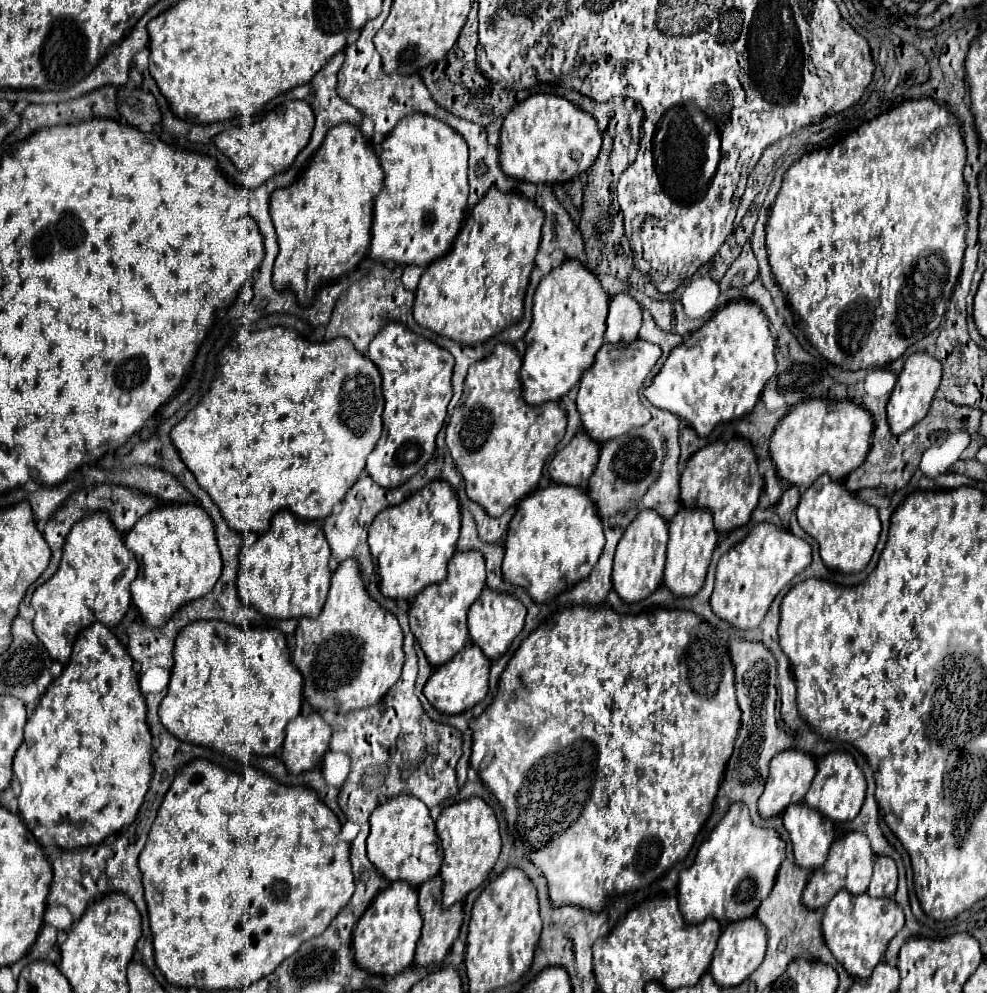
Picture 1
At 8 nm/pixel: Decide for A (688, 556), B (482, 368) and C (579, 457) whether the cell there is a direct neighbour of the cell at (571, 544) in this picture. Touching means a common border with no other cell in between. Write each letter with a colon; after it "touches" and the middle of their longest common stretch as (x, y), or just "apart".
A: apart
B: touches (526, 495)
C: touches (568, 485)

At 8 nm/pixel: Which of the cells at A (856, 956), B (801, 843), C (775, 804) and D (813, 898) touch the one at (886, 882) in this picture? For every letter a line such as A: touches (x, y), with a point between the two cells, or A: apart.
A: touches (878, 897)
B: apart
C: apart
D: touches (872, 874)

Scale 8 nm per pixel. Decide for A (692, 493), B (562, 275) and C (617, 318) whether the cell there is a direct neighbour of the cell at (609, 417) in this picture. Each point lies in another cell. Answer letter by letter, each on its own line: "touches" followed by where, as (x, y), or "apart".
A: apart
B: touches (592, 364)
C: touches (625, 343)

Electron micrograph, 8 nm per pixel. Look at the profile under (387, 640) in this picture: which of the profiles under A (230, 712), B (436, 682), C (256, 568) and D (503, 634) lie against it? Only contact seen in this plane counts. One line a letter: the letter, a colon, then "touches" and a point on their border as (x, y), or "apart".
A: touches (299, 674)
B: apart
C: touches (323, 605)
D: apart

